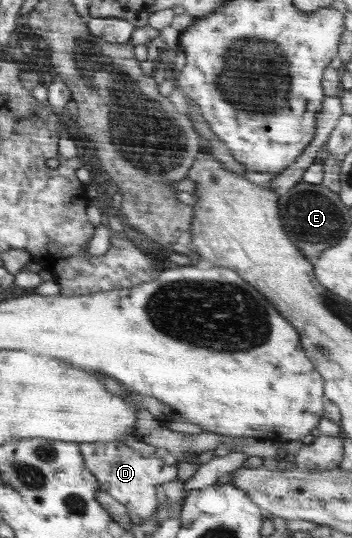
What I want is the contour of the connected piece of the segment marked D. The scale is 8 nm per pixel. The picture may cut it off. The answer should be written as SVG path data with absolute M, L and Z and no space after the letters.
M124 442L81 443L80 448L88 471L94 473L103 491L106 491L115 501L122 503L128 512L136 514L143 521L147 521L152 513L156 513L154 485L178 479L179 467L176 464L167 465L163 458L158 458L156 454L143 457Z

